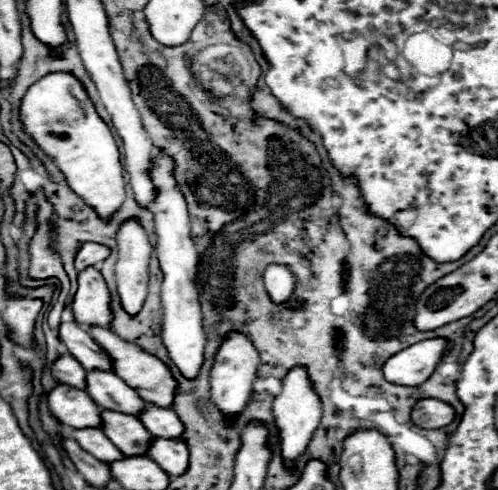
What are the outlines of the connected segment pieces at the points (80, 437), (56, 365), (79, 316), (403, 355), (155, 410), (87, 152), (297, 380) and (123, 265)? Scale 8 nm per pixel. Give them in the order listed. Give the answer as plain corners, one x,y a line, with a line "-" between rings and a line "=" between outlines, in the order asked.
76,428
72,430
72,436
86,452
90,452
94,458
102,462
110,464
112,460
124,458
124,454
104,436
100,428
=
60,350
60,356
52,362
50,370
52,370
52,376
54,376
58,382
84,390
86,370
80,368
80,362
78,362
74,356
70,356
66,350
=
94,266
78,272
78,290
70,308
80,326
110,326
110,292
102,274
=
444,338
416,342
390,356
382,366
382,374
392,384
420,386
430,378
444,352
446,352
=
144,404
144,410
140,412
138,420
144,424
144,428
152,436
164,436
164,438
180,438
184,426
180,424
180,418
172,408
160,408
156,404
=
48,74
32,84
20,104
24,132
54,160
66,184
76,192
100,220
110,222
124,202
122,162
112,130
96,114
92,100
72,74
=
292,368
282,380
280,394
274,398
274,424
278,430
280,450
284,456
284,464
288,464
288,470
294,470
296,460
306,452
308,440
312,440
312,434
320,424
320,416
322,416
322,404
308,380
306,368
=
128,220
118,230
118,262
116,280
122,308
128,316
136,316
148,294
148,260
152,246
144,228
136,220

